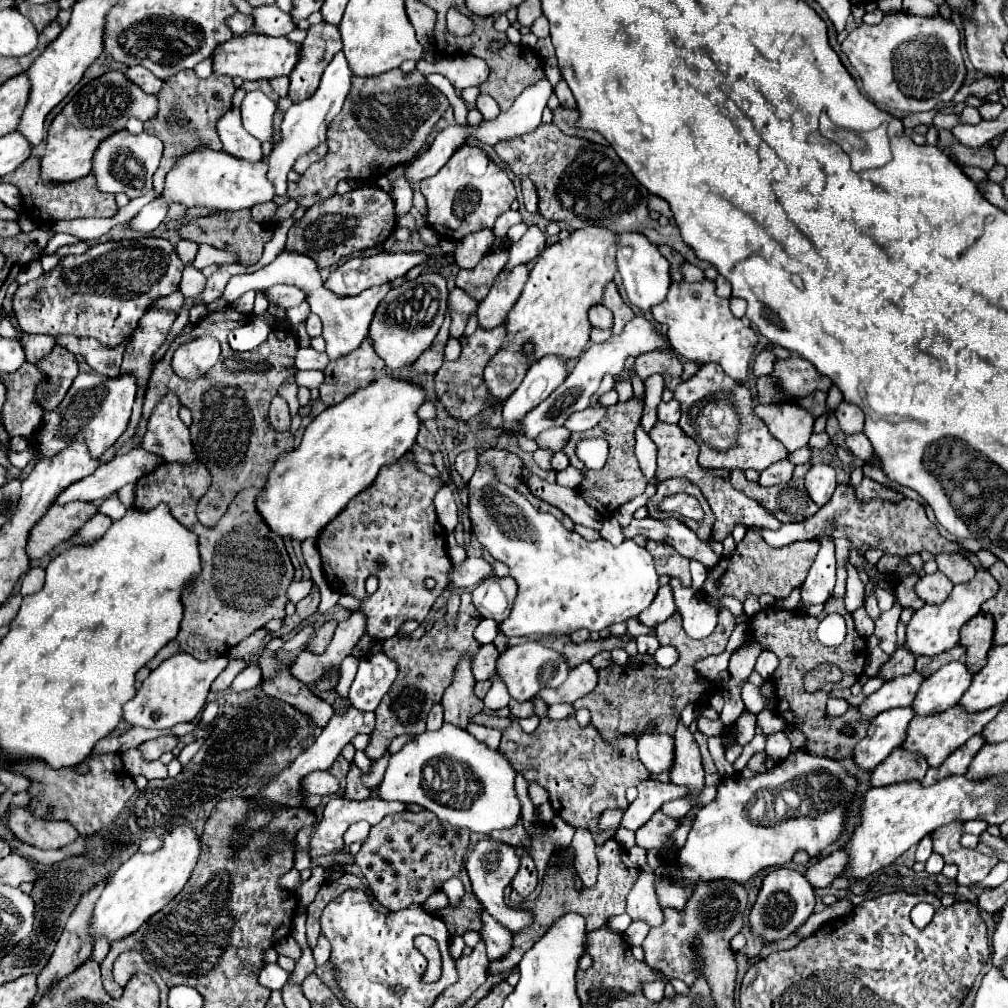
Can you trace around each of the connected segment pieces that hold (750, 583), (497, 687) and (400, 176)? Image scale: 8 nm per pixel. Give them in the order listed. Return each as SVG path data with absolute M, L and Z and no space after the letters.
M748 531L738 543L736 553L730 559L720 559L714 569L710 569L702 595L706 601L720 599L722 595L732 595L744 601L746 593L760 597L762 593L772 593L774 597L788 597L796 587L800 587L814 562L820 548L818 540L796 541L782 549L774 549L758 537L756 531Z
M492 679L492 687L484 697L484 705L492 711L498 711L502 707L508 707L508 701L510 701L510 695L506 693L506 685L502 685L502 681L498 679Z
M428 145L410 161L402 163L402 165L396 165L394 169L390 169L390 173L386 173L386 177L390 179L394 191L392 191L392 197L394 197L394 203L396 203L396 215L400 217L402 213L408 213L412 209L412 185L410 185L410 179L404 175L406 169L410 167L412 161L416 161L420 155L424 155L428 149Z

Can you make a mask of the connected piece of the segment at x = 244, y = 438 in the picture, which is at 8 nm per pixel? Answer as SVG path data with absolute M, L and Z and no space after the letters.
M232 307L216 313L208 313L192 329L190 337L200 337L204 333L216 335L222 345L220 361L204 377L196 381L180 379L170 367L170 357L174 353L174 347L178 347L184 337L184 335L178 335L172 347L168 349L168 353L164 355L164 359L154 367L146 395L144 395L142 417L150 415L152 407L156 405L154 401L158 401L160 395L166 393L168 389L176 391L180 397L180 403L192 411L190 439L192 439L194 455L198 461L202 461L202 465L212 475L212 485L206 491L206 495L198 501L198 509L196 509L196 517L202 525L214 525L218 517L222 517L222 513L226 511L226 507L230 505L238 489L242 487L262 489L268 477L268 471L272 469L278 455L294 447L294 437L290 437L290 433L280 433L270 427L268 407L272 397L276 397L278 387L288 377L294 375L294 355L296 355L298 343L290 329L286 329L284 325L274 325L272 333L262 345L246 353L234 353L228 347L228 334L249 321L248 315L241 314Z

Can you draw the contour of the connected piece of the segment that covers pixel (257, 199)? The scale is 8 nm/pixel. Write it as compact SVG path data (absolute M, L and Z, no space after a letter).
M208 149L190 153L188 157L180 157L178 163L168 173L164 193L156 201L142 207L138 215L128 221L128 225L132 231L138 231L142 235L152 233L166 217L166 209L172 201L180 201L188 207L202 207L210 211L238 211L238 209L252 209L254 205L260 203L268 203L276 197L276 193L274 193L274 183L268 179L266 173L268 165L264 161L250 163L230 157L224 151L208 151Z

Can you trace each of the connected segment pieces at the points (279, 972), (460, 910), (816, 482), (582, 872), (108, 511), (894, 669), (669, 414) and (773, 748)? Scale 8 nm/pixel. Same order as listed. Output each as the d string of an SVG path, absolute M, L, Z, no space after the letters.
M266 965L258 977L258 983L272 989L272 991L282 989L286 981L288 981L288 973L280 965Z
M466 893L456 907L446 905L444 909L438 909L436 917L440 917L446 923L448 933L464 935L466 931L480 931L482 929L480 909L482 909L480 901L472 893Z
M812 465L810 471L804 477L806 491L812 497L812 501L822 507L826 501L830 501L834 489L836 489L836 473L830 465Z
M578 829L572 843L574 847L574 869L578 877L582 879L584 887L594 887L596 875L598 875L598 861L596 861L596 845L594 839L590 837L590 831Z
M111 496L98 507L98 511L112 520L119 520L126 514L127 509L117 496Z
M898 649L890 657L890 661L882 665L882 669L878 671L876 677L880 677L882 681L890 681L900 675L910 675L914 671L914 661L916 661L916 657L910 657L910 653L906 653L904 649Z
M668 401L668 403L660 403L658 405L658 421L664 421L664 423L678 423L678 417L680 417L680 409L678 409L678 401Z
M774 733L774 735L768 735L768 741L766 741L766 753L776 761L784 761L790 753L790 739L786 737L786 733Z

